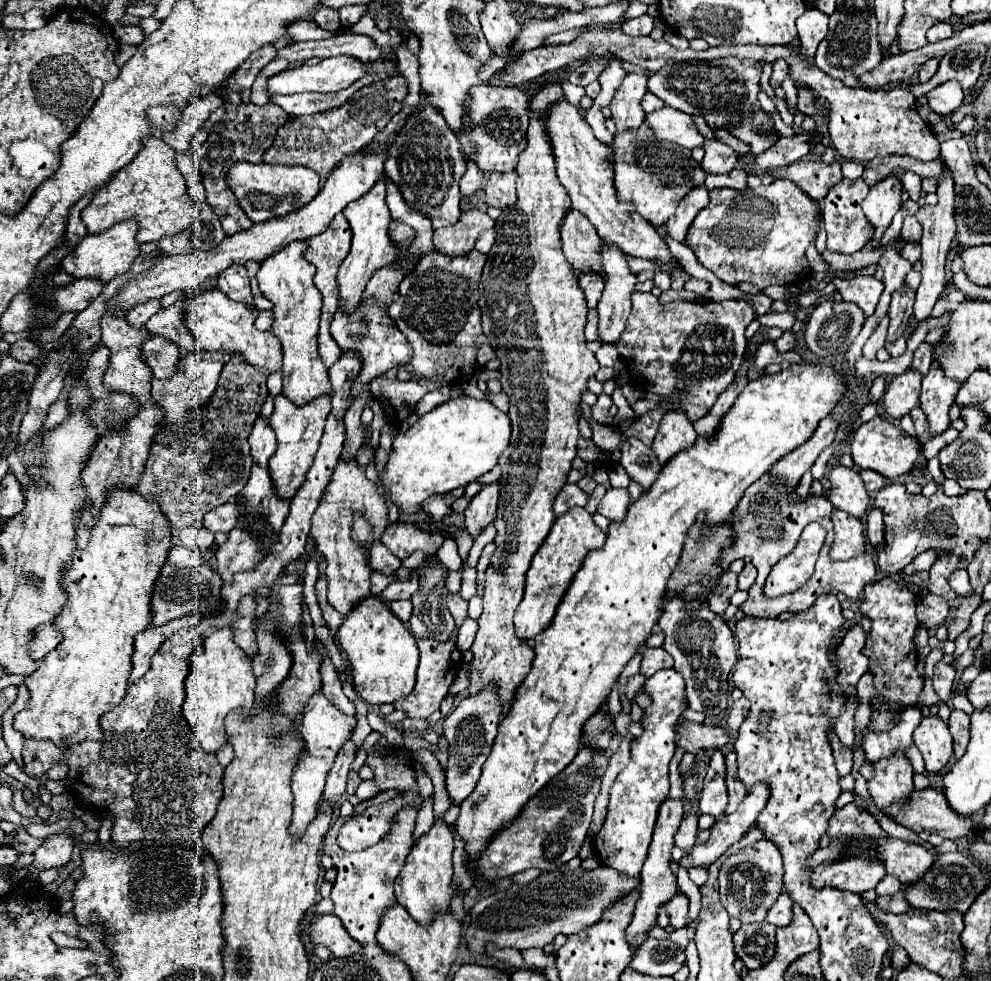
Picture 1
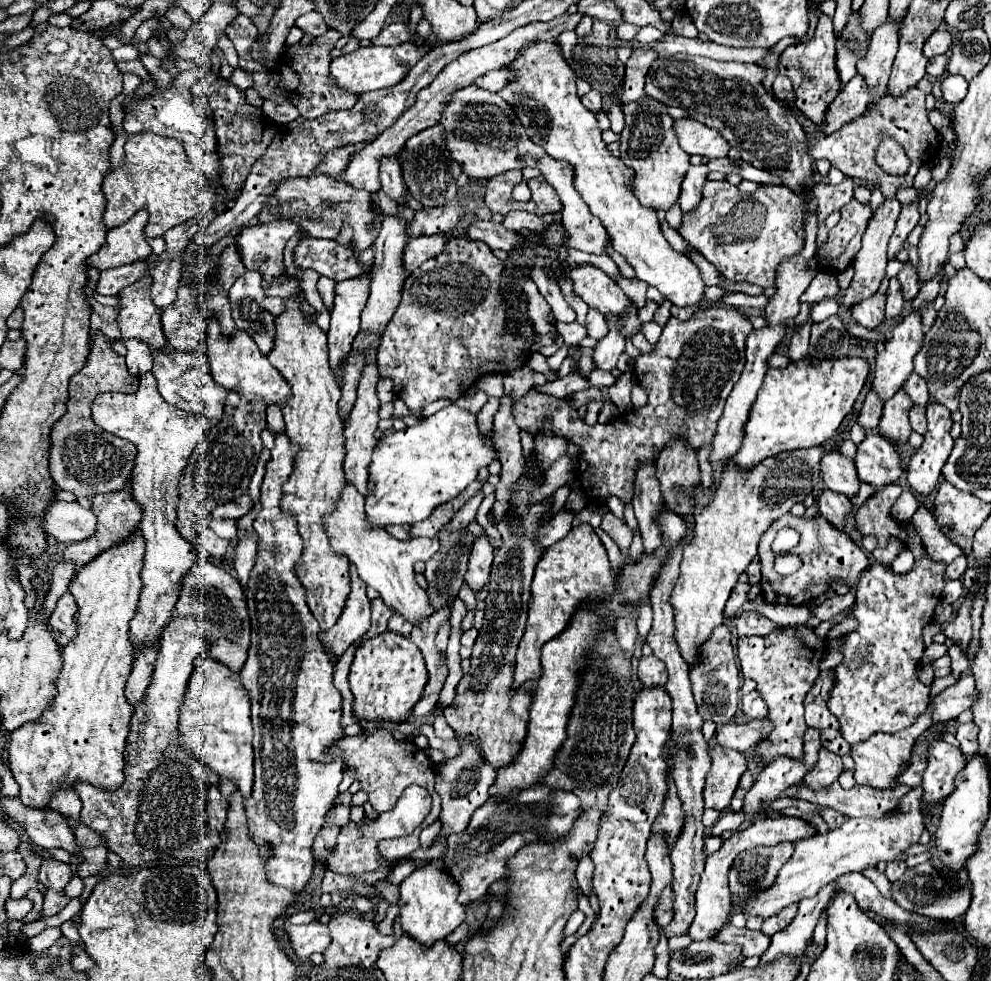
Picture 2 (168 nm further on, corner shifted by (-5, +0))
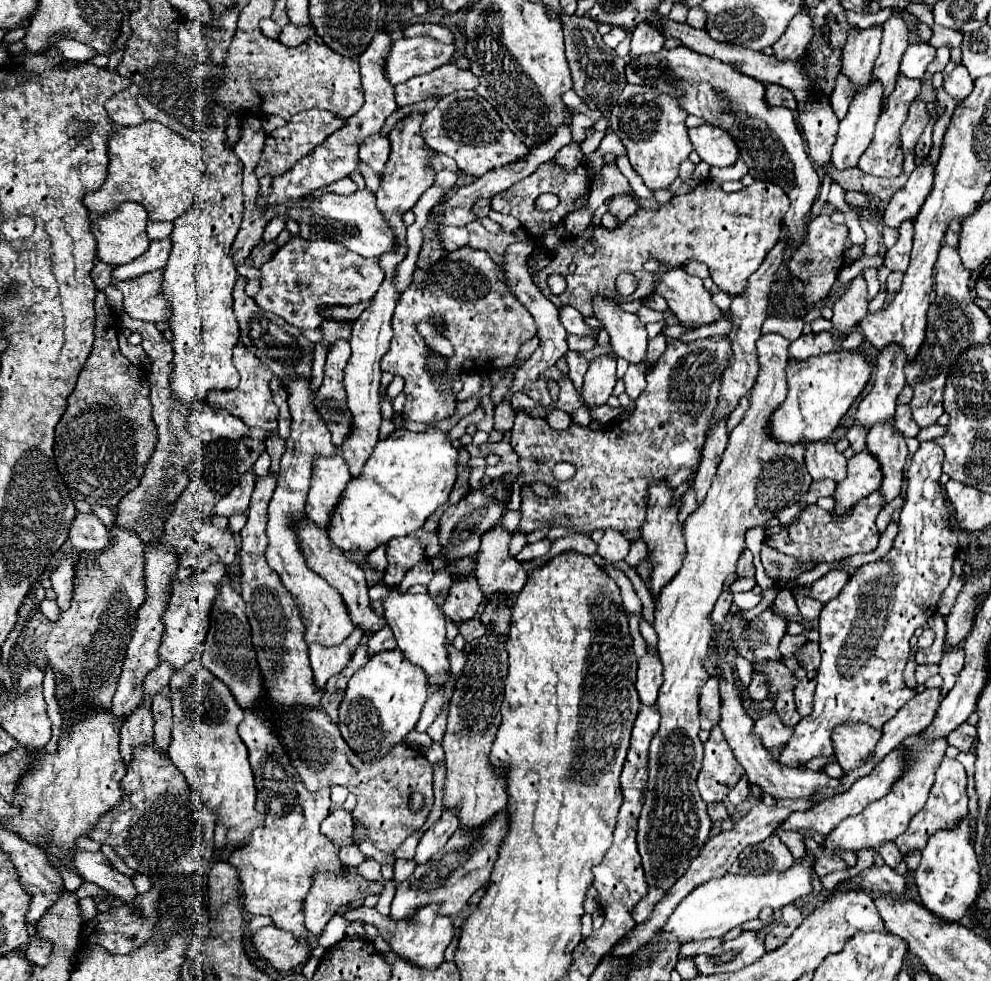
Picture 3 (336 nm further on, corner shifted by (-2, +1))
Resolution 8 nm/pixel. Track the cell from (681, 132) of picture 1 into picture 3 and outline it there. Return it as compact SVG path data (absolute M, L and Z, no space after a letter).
M706 124L698 128L690 128L688 136L698 156L710 166L716 166L716 168L732 166L740 158L734 138L718 126Z

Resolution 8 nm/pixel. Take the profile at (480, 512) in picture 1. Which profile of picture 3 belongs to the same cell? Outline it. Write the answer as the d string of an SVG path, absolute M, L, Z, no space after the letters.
M468 576L464 580L454 580L450 588L450 596L442 604L442 612L454 624L462 624L472 620L478 614L482 602L482 590L476 582L476 576Z

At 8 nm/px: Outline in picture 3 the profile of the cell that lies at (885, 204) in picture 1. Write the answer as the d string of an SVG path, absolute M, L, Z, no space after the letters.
M856 276L850 286L844 290L844 294L834 300L834 316L832 316L832 326L838 334L848 334L848 330L852 330L858 320L862 320L866 316L866 282L862 276Z

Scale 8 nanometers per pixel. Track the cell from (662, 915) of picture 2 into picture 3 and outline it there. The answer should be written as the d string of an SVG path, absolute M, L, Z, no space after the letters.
M648 888L648 894L632 908L632 918L634 918L638 924L642 924L642 922L650 916L650 912L654 910L654 904L656 904L662 896L664 896L664 890L660 890L660 888Z

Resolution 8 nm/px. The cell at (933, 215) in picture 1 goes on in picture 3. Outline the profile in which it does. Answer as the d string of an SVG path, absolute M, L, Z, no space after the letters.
M890 344L886 350L878 354L874 388L866 398L862 398L856 412L858 426L872 428L874 424L884 424L890 418L894 418L896 398L906 386L904 366L906 354L896 344Z

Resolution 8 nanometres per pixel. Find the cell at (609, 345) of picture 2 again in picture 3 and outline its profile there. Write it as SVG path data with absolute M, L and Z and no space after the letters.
M600 356L590 362L590 368L584 376L584 386L582 386L582 398L586 406L604 406L608 396L612 394L616 384L616 362Z

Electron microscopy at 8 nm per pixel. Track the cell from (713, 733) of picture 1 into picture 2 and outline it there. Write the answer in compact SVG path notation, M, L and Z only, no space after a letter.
M751 719L743 725L739 725L739 723L721 725L715 739L721 747L745 753L745 751L755 749L755 745L761 739L765 739L769 735L769 731L771 731L771 723L767 719Z

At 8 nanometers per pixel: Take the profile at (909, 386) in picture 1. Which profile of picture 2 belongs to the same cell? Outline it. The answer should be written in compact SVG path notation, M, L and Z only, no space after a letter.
M899 389L889 401L885 401L883 417L879 423L879 433L891 439L895 445L901 445L909 439L911 425L909 425L909 409L913 401L909 401L905 389Z

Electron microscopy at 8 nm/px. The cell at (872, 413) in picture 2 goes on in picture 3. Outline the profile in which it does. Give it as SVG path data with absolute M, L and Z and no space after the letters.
M852 426L852 428L848 430L846 438L848 438L854 454L860 454L862 450L866 450L866 432L868 432L868 430L862 428L862 426Z

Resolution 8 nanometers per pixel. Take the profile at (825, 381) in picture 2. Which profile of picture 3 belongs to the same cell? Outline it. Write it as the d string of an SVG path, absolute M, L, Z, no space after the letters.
M840 350L832 354L814 356L802 362L788 362L788 398L784 404L772 414L770 420L770 436L774 440L804 444L826 440L840 418L848 412L852 402L864 390L870 380L870 366L860 352Z

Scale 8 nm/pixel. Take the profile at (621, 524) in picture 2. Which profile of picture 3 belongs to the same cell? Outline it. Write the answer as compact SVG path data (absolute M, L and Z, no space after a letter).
M608 528L608 530L596 530L592 534L592 540L598 544L598 554L604 560L608 560L608 562L620 562L620 560L624 560L626 554L628 554L628 550L630 550L628 540L620 532L616 532L612 528Z

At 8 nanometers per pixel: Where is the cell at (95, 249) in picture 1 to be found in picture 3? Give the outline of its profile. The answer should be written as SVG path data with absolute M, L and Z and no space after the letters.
M138 202L120 204L114 212L96 216L92 220L92 234L96 238L98 260L108 262L108 264L126 264L126 262L132 262L134 258L142 256L150 244L150 240L146 236L146 220L148 220L148 214L146 214L144 206Z

